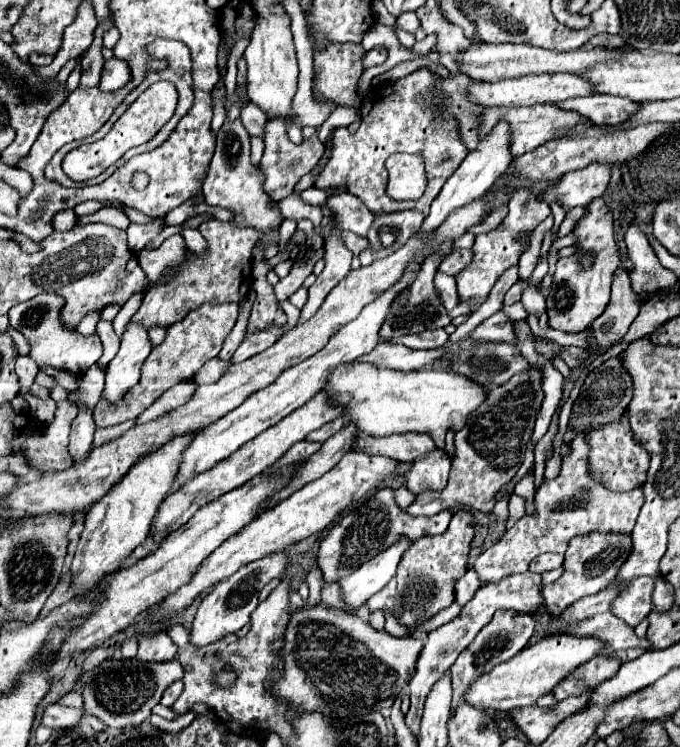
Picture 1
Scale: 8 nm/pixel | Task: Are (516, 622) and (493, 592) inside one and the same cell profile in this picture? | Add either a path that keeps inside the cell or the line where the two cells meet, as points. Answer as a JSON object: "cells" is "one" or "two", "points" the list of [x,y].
{"cells":"two","points":[[452,667],[458,655],[474,640],[474,637],[478,635],[482,627],[485,627],[492,620],[496,611],[509,609],[518,613],[532,615]]}

